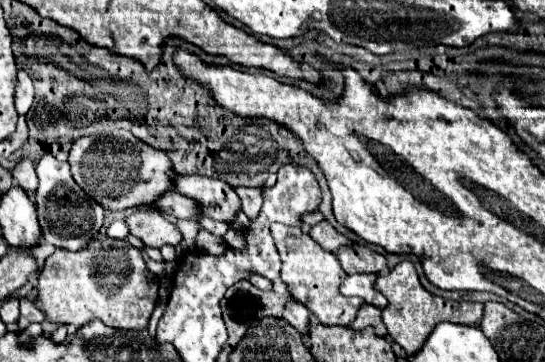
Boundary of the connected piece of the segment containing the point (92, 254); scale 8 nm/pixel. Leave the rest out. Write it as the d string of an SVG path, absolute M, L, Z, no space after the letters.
M96 238L80 252L56 248L40 270L38 300L48 320L56 324L82 328L98 318L112 328L142 330L148 326L150 314L156 308L158 286L158 276L146 268L138 248L126 240Z

